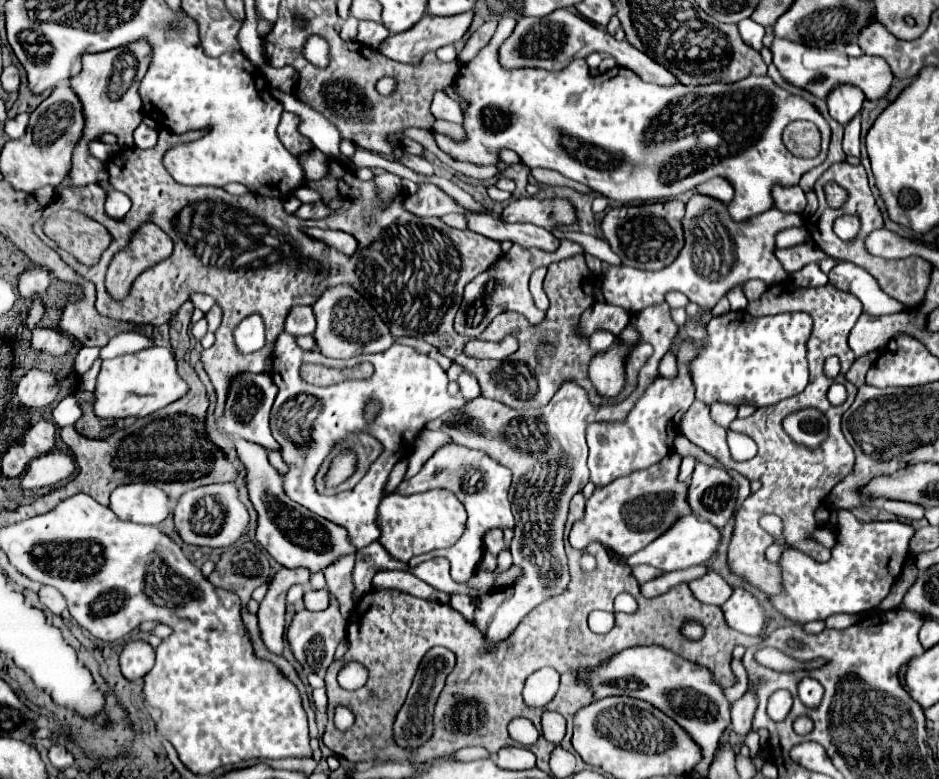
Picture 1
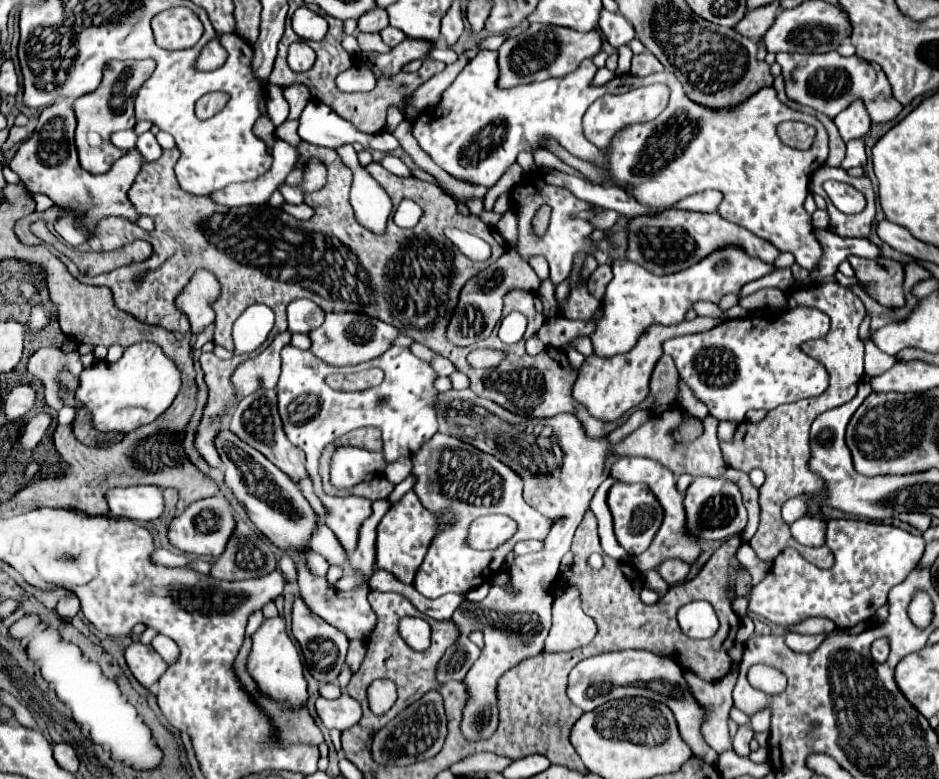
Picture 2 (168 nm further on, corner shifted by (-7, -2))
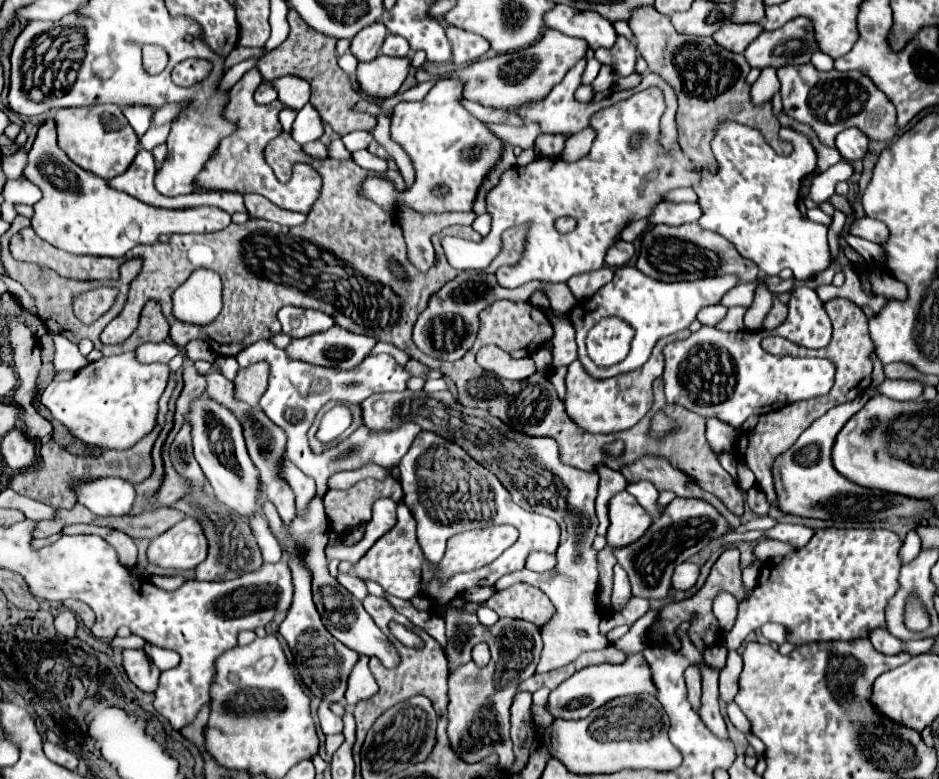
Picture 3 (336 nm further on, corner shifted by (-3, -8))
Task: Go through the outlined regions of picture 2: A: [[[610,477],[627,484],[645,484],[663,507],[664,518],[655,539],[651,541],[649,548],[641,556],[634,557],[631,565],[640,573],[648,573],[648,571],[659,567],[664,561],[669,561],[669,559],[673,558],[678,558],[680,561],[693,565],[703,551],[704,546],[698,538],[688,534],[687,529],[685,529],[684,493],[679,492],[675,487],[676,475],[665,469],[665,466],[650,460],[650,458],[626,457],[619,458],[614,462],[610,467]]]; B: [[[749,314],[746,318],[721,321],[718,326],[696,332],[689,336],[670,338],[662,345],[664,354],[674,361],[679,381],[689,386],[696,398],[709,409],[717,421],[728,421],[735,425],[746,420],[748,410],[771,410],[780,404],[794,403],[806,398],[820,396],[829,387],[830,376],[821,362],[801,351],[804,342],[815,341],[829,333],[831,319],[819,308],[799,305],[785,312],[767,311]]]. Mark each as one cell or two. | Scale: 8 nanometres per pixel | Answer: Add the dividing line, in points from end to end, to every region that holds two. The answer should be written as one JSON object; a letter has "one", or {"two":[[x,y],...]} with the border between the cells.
{"A":"one","B":"one"}

